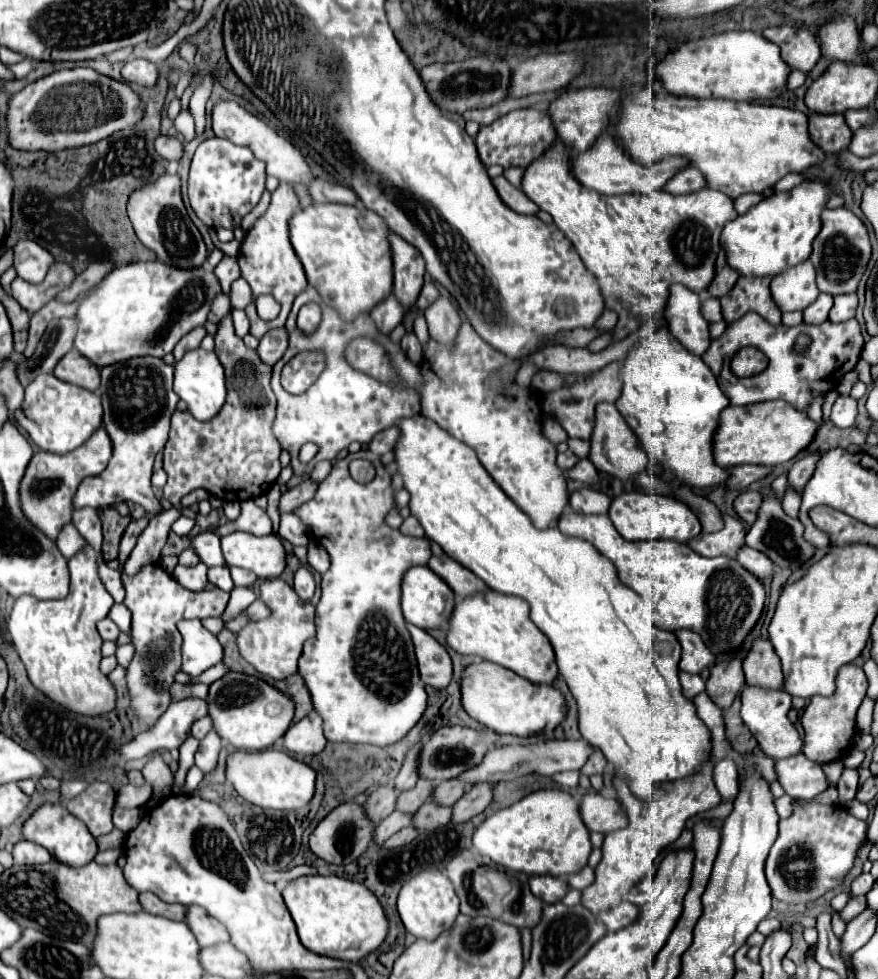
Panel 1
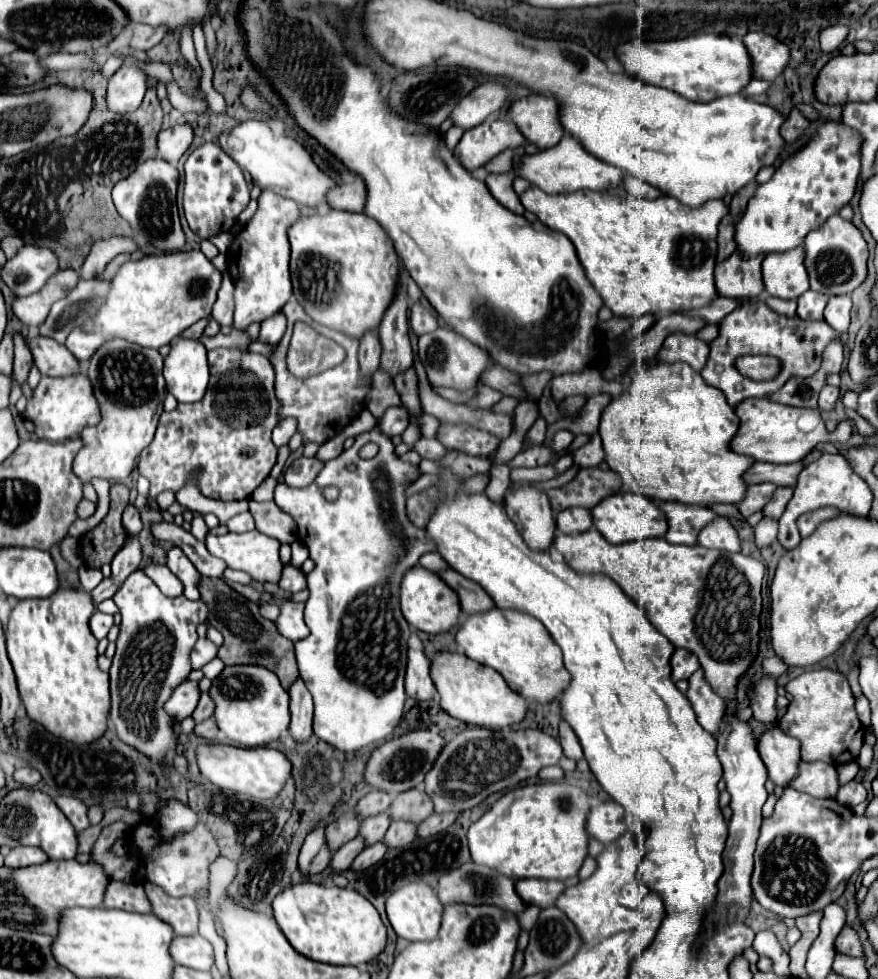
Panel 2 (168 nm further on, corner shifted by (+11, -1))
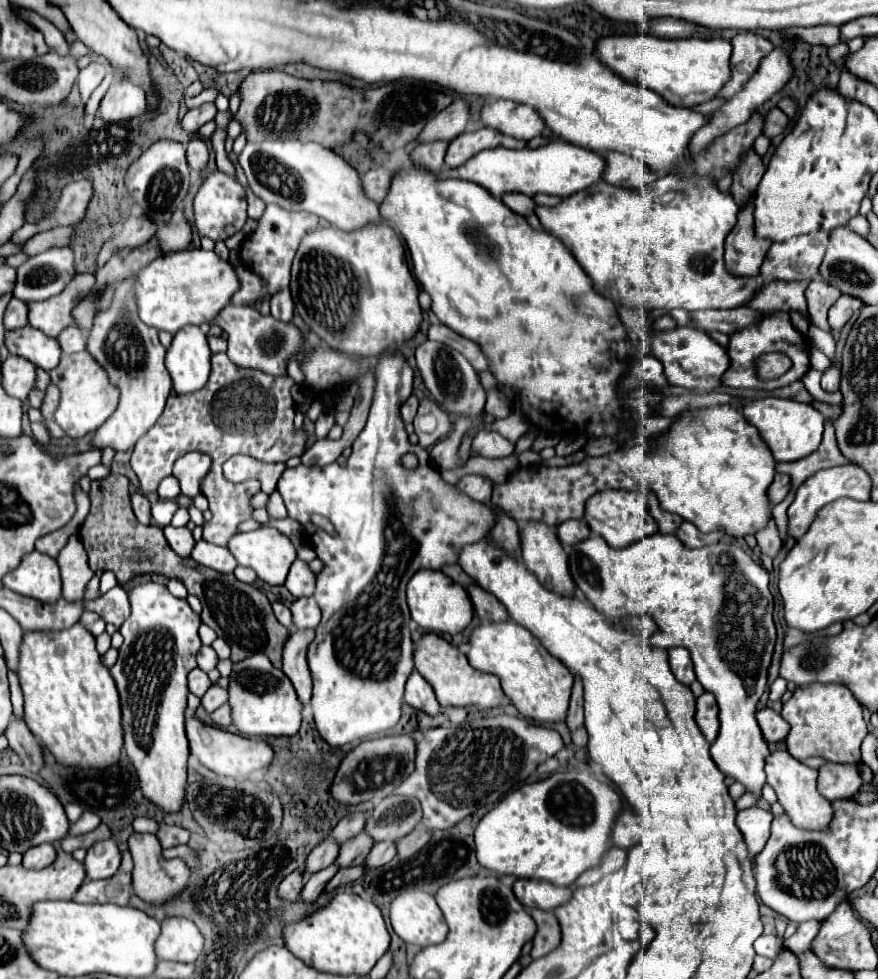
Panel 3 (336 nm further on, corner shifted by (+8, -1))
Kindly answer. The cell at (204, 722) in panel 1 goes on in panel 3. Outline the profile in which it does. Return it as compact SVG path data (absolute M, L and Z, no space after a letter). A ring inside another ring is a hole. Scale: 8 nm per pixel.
M211 685L207 689L207 693L201 697L201 705L205 707L207 713L213 713L217 707L221 707L223 703L227 703L227 691L221 689L219 685Z

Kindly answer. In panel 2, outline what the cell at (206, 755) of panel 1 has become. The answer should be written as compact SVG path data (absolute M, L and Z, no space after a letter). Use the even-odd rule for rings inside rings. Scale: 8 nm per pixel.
M210 717L210 719L206 719L204 723L198 723L198 725L194 727L194 733L196 733L198 737L204 737L204 739L216 739L218 727L216 727L214 719Z

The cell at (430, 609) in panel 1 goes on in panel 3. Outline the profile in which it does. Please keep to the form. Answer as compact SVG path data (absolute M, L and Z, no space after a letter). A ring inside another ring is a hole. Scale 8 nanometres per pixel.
M419 569L409 585L407 585L407 603L411 609L413 621L417 621L425 631L433 633L461 633L473 619L473 603L469 599L469 593L465 587L449 579L443 571L435 569Z

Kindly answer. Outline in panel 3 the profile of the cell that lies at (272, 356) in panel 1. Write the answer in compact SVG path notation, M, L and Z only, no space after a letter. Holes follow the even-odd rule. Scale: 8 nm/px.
M289 289L277 291L271 297L271 315L279 321L291 321L293 319L293 299Z

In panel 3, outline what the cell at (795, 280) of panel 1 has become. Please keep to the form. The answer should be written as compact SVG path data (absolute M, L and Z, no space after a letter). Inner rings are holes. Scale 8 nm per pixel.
M815 231L799 235L799 239L791 239L787 243L773 243L761 265L761 275L767 281L801 281L815 275L823 261L827 239L829 233Z

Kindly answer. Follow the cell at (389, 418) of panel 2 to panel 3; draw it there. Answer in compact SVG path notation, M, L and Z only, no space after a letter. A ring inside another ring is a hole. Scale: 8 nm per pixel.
M411 395L411 397L403 403L403 407L401 407L401 417L403 417L405 423L411 423L411 421L413 421L413 417L415 417L415 413L417 413L417 407L419 407L419 397L417 397L417 395Z

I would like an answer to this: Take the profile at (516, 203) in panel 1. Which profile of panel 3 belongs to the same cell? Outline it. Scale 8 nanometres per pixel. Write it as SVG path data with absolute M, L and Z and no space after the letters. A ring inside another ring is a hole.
M507 193L507 195L501 197L501 201L503 201L513 213L517 213L517 215L521 215L521 217L533 215L533 211L535 211L535 207L537 207L531 197L521 195L521 193Z

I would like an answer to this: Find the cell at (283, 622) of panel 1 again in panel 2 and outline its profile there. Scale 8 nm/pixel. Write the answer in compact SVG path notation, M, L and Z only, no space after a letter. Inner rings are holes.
M286 601L280 605L280 617L276 619L276 629L286 635L292 643L308 637L308 627L304 623L304 603Z

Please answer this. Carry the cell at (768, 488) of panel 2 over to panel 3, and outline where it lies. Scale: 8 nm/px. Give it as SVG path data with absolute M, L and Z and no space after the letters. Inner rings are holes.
M777 473L773 485L769 487L769 499L771 499L771 503L773 505L781 503L785 499L785 495L789 493L789 489L791 489L791 477L783 475L783 473Z

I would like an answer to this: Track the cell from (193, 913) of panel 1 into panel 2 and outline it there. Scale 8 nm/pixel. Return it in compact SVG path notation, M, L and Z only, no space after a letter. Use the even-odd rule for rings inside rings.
M144 883L144 889L148 893L150 903L154 905L154 915L162 921L166 921L178 937L188 937L198 933L198 909L196 903L188 897L184 899L174 899L168 897L160 887L152 883Z

